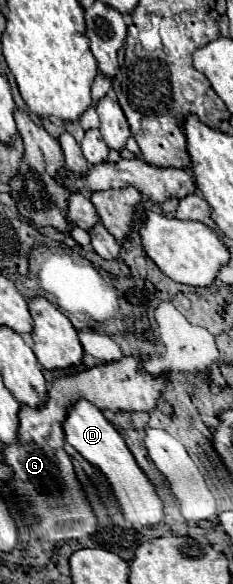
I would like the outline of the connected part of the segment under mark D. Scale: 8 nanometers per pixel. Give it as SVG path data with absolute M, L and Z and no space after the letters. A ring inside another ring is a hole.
M80 399L66 415L64 435L66 435L66 441L86 461L90 461L94 467L98 467L106 475L106 479L108 479L108 483L110 483L110 487L112 487L112 491L114 491L114 495L118 499L118 505L120 505L124 517L132 525L152 527L152 525L158 525L164 519L164 505L158 499L154 485L144 475L144 471L138 467L132 451L128 449L126 441L122 439L122 435L116 431L116 427L104 417L104 413L98 407L94 407L86 399Z

